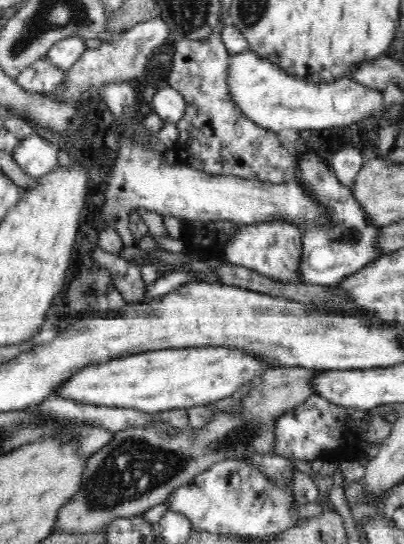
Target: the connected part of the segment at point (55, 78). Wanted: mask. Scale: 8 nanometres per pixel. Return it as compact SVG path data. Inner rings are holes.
M47 56L31 62L16 78L16 83L27 92L49 94L62 89L62 82L67 71L57 69L55 64L47 60Z

